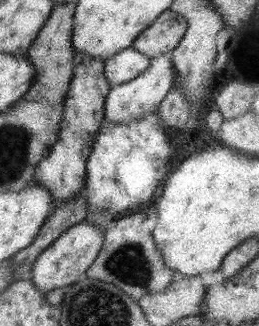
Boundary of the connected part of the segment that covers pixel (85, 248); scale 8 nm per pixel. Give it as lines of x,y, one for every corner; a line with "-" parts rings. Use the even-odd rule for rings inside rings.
83,222
71,226
36,258
28,278
33,281
37,290
45,294
77,282
85,276
93,261
98,258
103,242
105,242
105,232
98,227

